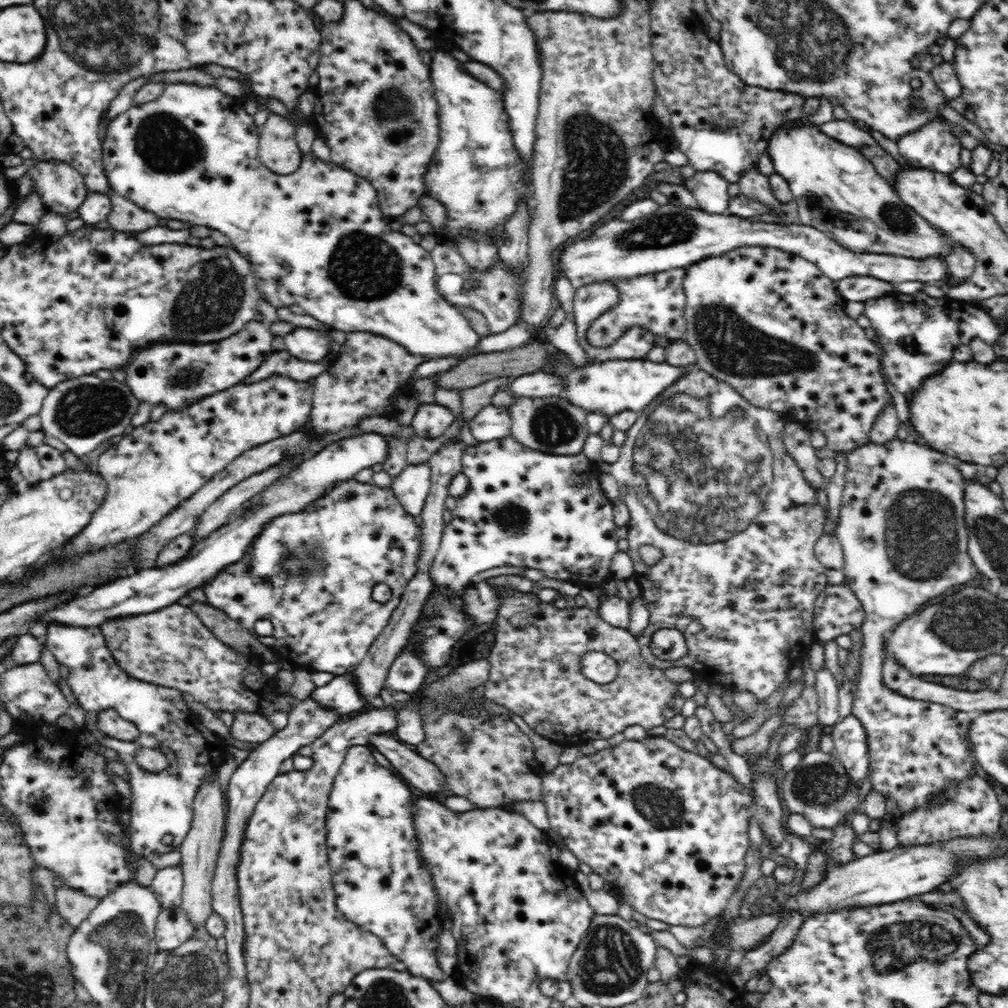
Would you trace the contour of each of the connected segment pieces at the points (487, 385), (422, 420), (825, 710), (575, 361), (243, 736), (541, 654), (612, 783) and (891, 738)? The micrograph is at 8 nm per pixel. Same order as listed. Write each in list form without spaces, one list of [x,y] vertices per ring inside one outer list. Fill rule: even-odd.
[[[500,376],[500,378],[492,378],[488,382],[484,382],[484,384],[460,390],[462,396],[461,417],[470,422],[481,408],[490,405],[492,396],[502,386],[502,382],[504,382],[504,377]]]
[[[422,403],[411,421],[418,436],[425,440],[436,440],[454,422],[454,413],[445,406],[436,403]]]
[[[826,667],[818,670],[815,674],[816,682],[814,682],[814,688],[818,696],[819,726],[824,732],[829,732],[834,724],[838,724],[841,721],[838,697],[840,686]]]
[[[566,316],[564,322],[558,327],[554,329],[549,323],[544,325],[544,334],[548,338],[550,347],[567,354],[572,364],[578,368],[590,364],[592,359],[584,353],[584,349],[580,347],[577,338],[573,336],[577,328],[576,323],[574,323],[574,316],[572,318]]]
[[[234,713],[234,721],[230,727],[231,740],[255,744],[263,744],[273,738],[277,728],[257,713]]]
[[[494,588],[498,593],[500,593],[500,598],[502,598],[502,604],[500,604],[500,610],[498,610],[498,618],[494,620],[495,623],[495,642],[493,647],[490,649],[490,653],[487,657],[488,663],[490,663],[490,677],[488,681],[485,682],[484,685],[484,697],[496,703],[497,705],[502,705],[510,710],[513,714],[516,714],[522,719],[524,722],[536,732],[540,736],[554,742],[558,746],[564,749],[568,745],[583,745],[584,742],[597,740],[597,739],[610,739],[614,737],[615,734],[623,733],[626,730],[627,726],[634,726],[634,724],[638,724],[638,726],[642,726],[645,730],[650,730],[650,728],[654,728],[654,726],[662,726],[666,721],[671,720],[672,718],[677,718],[680,716],[683,704],[685,703],[685,699],[679,694],[678,684],[674,684],[674,682],[666,679],[664,675],[664,670],[660,668],[656,668],[651,665],[641,653],[640,645],[628,629],[618,628],[612,626],[612,624],[608,624],[605,620],[602,620],[602,617],[598,615],[598,612],[592,611],[592,609],[588,609],[587,607],[580,608],[575,607],[572,604],[567,606],[565,609],[558,609],[551,602],[545,603],[542,602],[537,596],[530,595],[528,593],[522,593],[520,591],[516,591],[510,588]],[[590,630],[595,630],[596,634],[590,637],[588,632]],[[590,651],[600,651],[608,654],[608,656],[612,657],[617,662],[618,672],[616,679],[609,684],[596,684],[596,682],[592,682],[588,680],[588,678],[584,677],[581,673],[581,664],[580,659],[581,656],[585,652]]]
[[[648,736],[641,742],[625,739],[618,747],[599,751],[589,757],[578,757],[569,765],[559,764],[549,773],[542,774],[542,802],[546,805],[550,828],[562,837],[565,848],[572,851],[580,863],[586,863],[593,872],[602,876],[605,882],[616,887],[616,892],[623,896],[633,910],[646,918],[661,920],[672,926],[702,926],[726,908],[728,899],[745,872],[745,860],[750,846],[749,820],[754,815],[749,791],[736,782],[731,771],[716,768],[707,757],[686,752],[664,736]]]
[[[898,438],[876,444],[869,441],[846,454],[847,469],[842,492],[838,524],[834,535],[840,541],[844,564],[842,572],[848,588],[864,607],[861,671],[852,704],[852,715],[860,720],[868,736],[869,773],[872,789],[886,798],[896,800],[899,810],[911,814],[930,804],[936,804],[938,792],[952,784],[980,773],[967,742],[970,714],[942,704],[928,703],[901,696],[889,690],[882,677],[882,642],[906,616],[913,615],[932,598],[948,592],[954,586],[970,582],[979,570],[967,551],[968,533],[965,525],[964,485],[967,480],[956,467],[946,461],[942,452],[919,443]]]

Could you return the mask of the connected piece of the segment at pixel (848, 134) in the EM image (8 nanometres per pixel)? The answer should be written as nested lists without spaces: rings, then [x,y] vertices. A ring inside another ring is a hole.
[[[834,119],[832,122],[817,125],[817,129],[826,136],[855,149],[863,146],[878,145],[874,136],[862,131],[862,129],[858,129],[849,119]]]

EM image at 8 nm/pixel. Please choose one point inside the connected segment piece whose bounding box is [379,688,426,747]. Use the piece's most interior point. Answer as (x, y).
(410, 730)

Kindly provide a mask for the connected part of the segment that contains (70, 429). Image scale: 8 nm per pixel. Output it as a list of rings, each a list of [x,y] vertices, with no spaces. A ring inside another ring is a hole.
[[[93,374],[66,379],[49,389],[42,402],[41,430],[64,442],[69,451],[82,458],[112,436],[123,435],[139,404],[125,381],[103,380]]]

